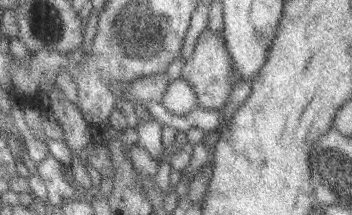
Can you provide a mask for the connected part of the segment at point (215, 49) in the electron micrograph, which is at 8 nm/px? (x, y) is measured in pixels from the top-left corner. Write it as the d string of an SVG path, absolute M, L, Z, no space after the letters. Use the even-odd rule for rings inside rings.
M207 29L201 31L192 50L192 54L183 61L180 76L194 92L195 105L200 109L220 110L226 108L229 93L233 86L231 63L221 34L212 33Z

